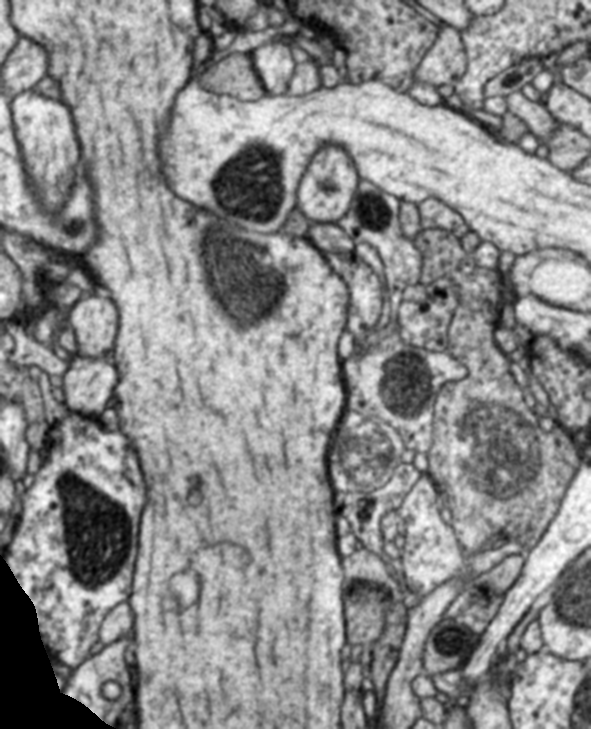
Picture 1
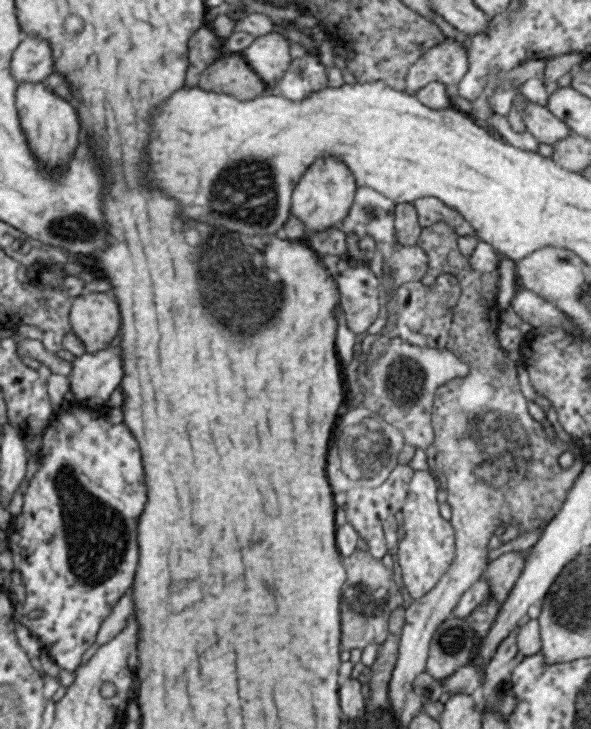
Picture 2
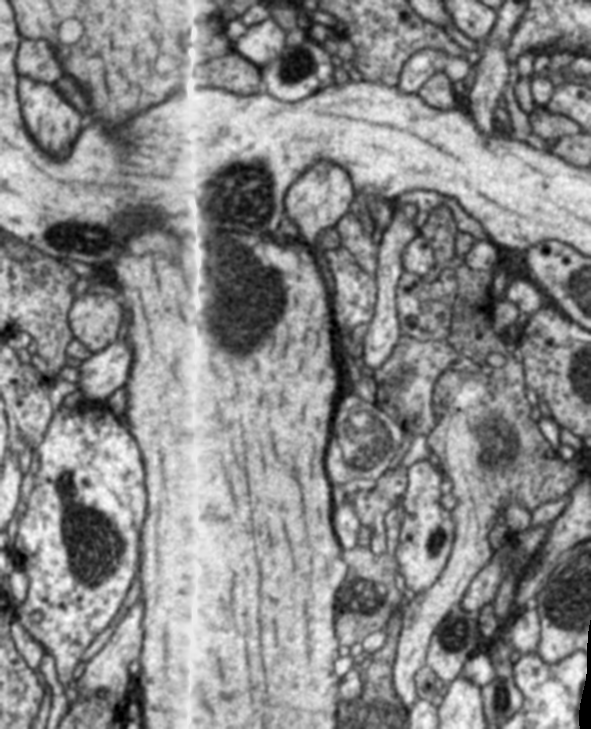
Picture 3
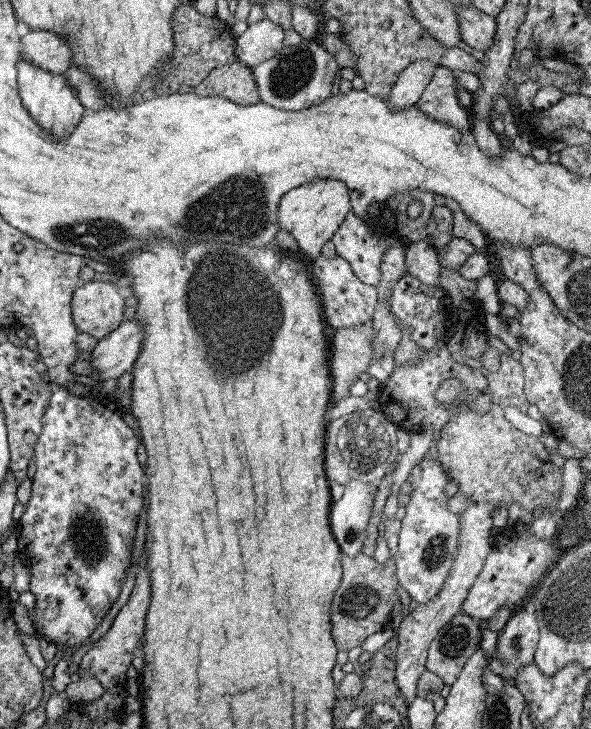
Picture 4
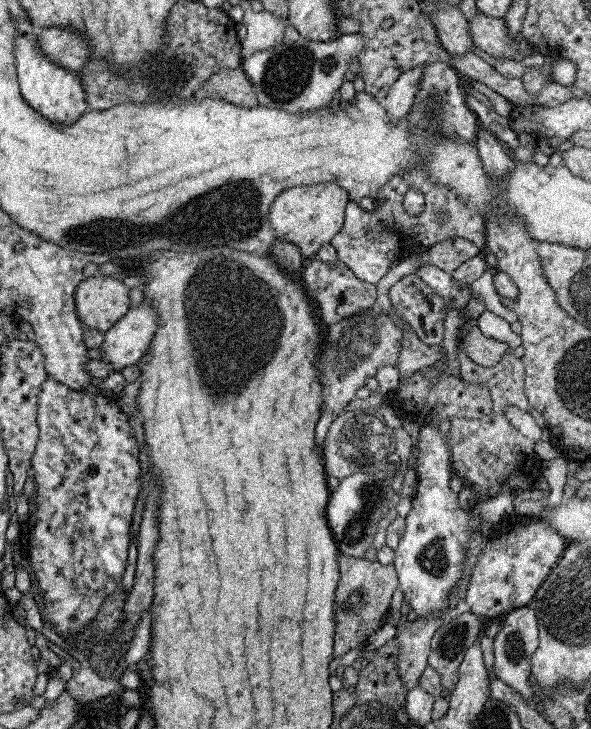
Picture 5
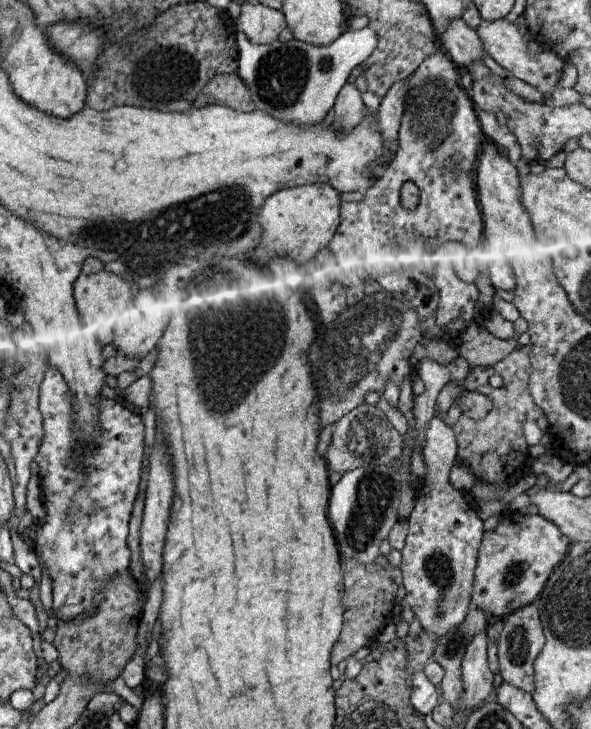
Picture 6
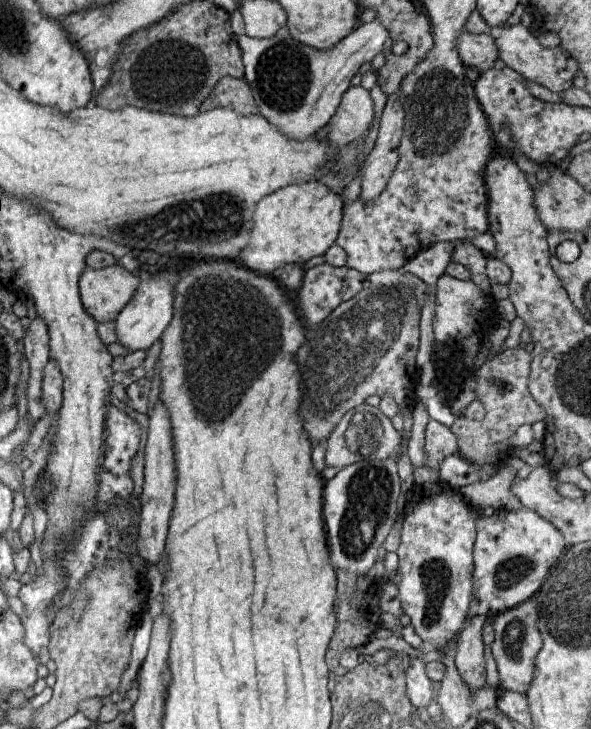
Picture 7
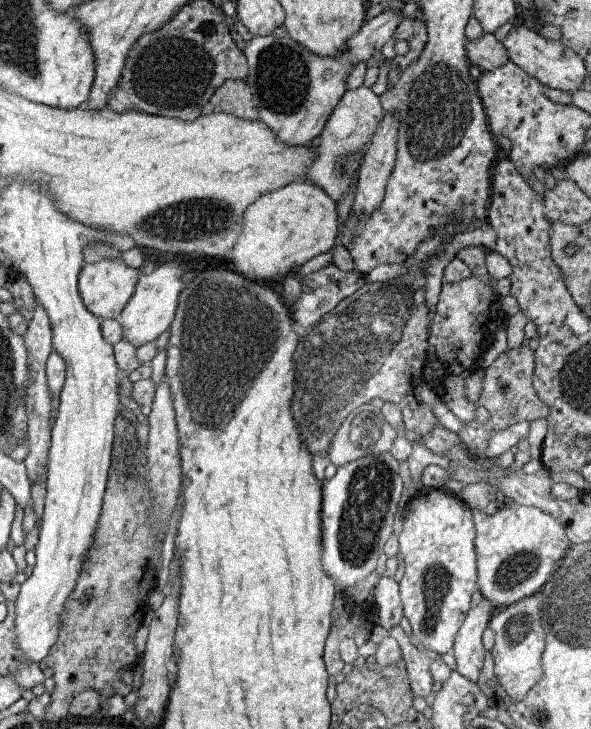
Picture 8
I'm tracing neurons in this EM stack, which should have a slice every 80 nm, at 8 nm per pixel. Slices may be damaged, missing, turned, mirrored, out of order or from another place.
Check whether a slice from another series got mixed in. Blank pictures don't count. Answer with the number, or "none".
none

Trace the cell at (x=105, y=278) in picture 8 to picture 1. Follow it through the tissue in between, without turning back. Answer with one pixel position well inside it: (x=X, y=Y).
(x=94, y=321)

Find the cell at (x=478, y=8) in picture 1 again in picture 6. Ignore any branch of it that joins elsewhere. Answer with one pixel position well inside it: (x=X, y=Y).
(x=493, y=0)

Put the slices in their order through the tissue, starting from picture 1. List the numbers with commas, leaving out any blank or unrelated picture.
1, 2, 3, 4, 5, 6, 7, 8

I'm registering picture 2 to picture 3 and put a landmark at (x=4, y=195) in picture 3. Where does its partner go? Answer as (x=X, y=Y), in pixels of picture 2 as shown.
(x=4, y=189)

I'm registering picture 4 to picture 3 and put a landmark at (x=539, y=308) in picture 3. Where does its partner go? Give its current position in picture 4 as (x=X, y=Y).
(x=539, y=314)

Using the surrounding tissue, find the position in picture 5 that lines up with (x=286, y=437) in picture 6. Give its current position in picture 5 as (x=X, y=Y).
(x=282, y=438)

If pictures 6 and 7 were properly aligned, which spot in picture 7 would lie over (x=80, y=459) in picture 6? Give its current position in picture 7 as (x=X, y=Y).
(x=76, y=460)

